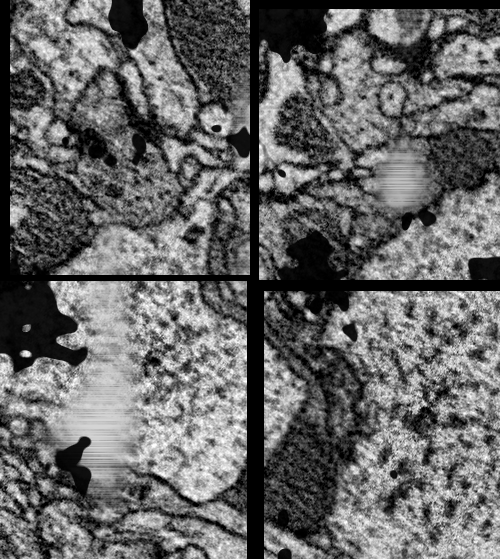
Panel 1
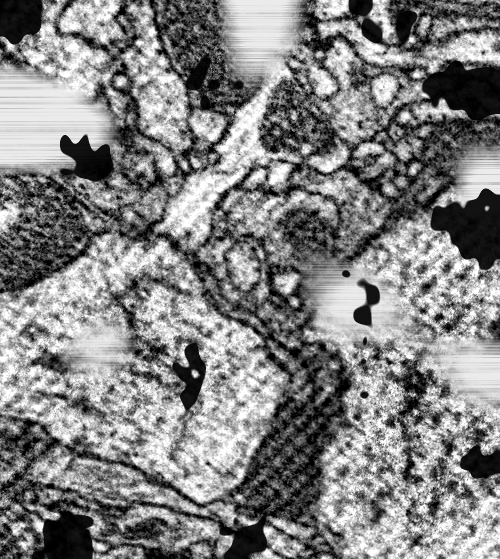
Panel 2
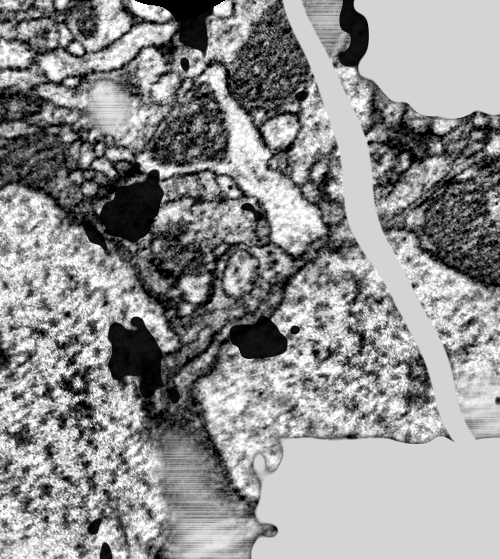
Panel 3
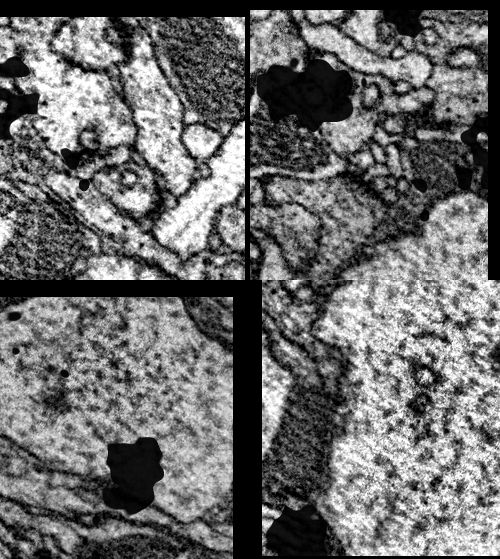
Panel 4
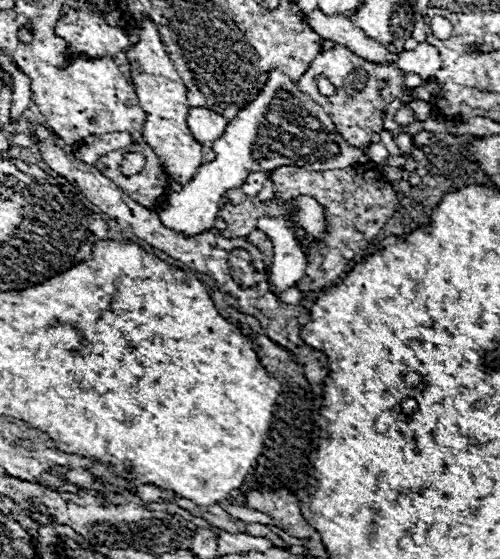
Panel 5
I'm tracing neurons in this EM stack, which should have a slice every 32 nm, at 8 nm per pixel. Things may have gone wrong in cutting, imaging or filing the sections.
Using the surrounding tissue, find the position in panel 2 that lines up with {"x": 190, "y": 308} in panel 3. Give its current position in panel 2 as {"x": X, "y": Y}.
{"x": 289, "y": 299}

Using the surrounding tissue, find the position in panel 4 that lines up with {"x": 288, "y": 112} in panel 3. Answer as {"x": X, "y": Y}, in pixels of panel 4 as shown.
{"x": 195, "y": 123}

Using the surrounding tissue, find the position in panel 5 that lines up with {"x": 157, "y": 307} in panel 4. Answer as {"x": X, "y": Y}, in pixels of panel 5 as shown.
{"x": 175, "y": 290}

